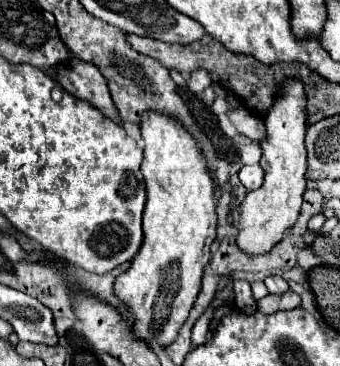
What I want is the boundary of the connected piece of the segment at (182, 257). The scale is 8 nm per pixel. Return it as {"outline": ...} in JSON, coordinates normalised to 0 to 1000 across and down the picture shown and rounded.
{"outline":[[[429,303],[418,320],[418,380],[424,380],[424,440],[418,478],[429,500],[429,560],[418,593],[424,658],[388,708],[376,740],[353,746],[335,773],[335,806],[388,855],[388,915],[424,932],[441,954],[488,954],[524,921],[529,893],[582,811],[600,730],[618,719],[618,675],[635,653],[635,555],[629,555],[629,500],[612,478],[600,429],[588,423],[582,391],[559,363],[512,336],[506,320]]]}

